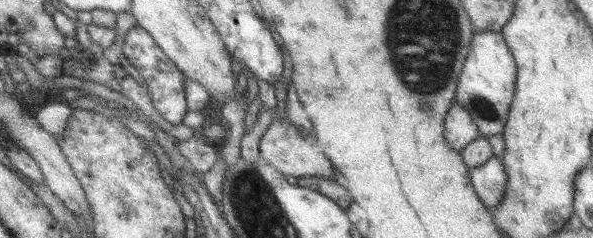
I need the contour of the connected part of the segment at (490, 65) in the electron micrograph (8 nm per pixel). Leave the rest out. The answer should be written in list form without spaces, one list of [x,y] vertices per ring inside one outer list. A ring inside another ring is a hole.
[[[476,30],[461,74],[458,76],[454,102],[469,111],[481,136],[487,138],[504,133],[510,106],[515,98],[516,74],[516,62],[504,36],[497,32]]]

